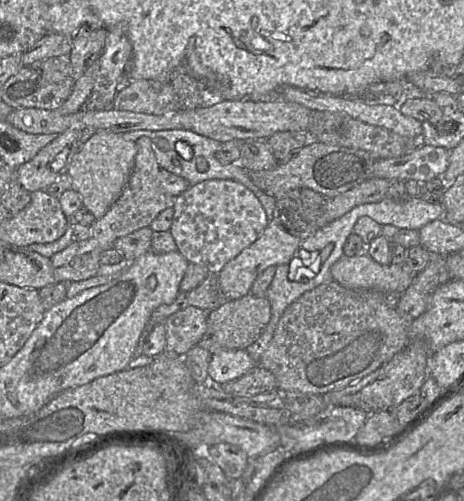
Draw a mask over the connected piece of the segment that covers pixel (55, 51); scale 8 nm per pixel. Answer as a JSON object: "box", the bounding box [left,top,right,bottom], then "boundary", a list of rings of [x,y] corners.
{"box":[20,33,73,66],"boundary":[[[49,33],[20,54],[23,66],[54,57],[67,57],[72,50],[73,36]]]}

